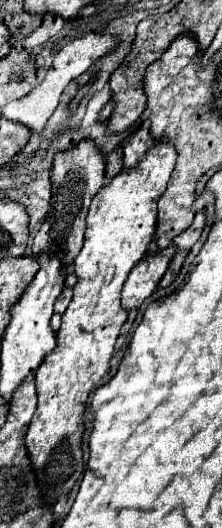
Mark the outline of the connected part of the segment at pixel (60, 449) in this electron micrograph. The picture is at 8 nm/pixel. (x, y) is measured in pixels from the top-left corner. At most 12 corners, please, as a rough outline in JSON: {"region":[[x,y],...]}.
{"region":[[157,140],[101,186],[25,436],[45,500],[83,474],[131,268],[177,162]]}

